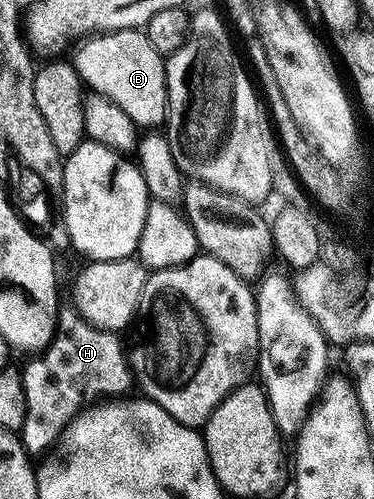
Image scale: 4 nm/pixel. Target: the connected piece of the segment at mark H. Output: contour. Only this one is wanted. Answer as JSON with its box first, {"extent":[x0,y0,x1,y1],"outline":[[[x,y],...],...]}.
{"extent":[21,309,131,455],"outline":[[[67,309],[59,312],[59,325],[55,328],[55,337],[47,344],[40,359],[35,359],[22,370],[23,390],[26,393],[25,414],[21,424],[21,438],[28,452],[37,455],[41,451],[50,452],[63,434],[68,423],[79,413],[83,404],[83,394],[87,390],[119,391],[123,383],[131,379],[127,368],[127,359],[123,356],[123,343],[111,331],[102,331],[91,323],[86,323],[75,311]]]}

